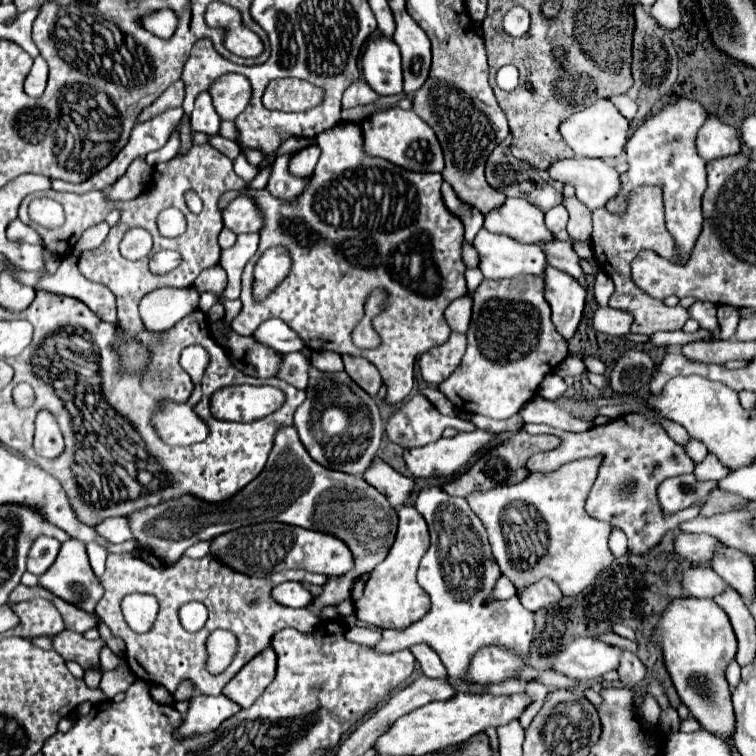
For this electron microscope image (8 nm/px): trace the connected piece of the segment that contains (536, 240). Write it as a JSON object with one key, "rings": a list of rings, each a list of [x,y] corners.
{"rings":[[[508,198],[502,208],[484,216],[484,228],[506,234],[520,244],[546,244],[556,240],[544,224],[544,212],[520,198]]]}

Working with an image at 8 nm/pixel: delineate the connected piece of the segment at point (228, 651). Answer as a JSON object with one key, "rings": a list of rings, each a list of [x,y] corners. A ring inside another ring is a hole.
{"rings":[[[214,630],[208,640],[206,640],[206,652],[208,652],[208,660],[206,660],[206,668],[210,674],[220,674],[224,672],[238,648],[238,640],[230,630]]]}

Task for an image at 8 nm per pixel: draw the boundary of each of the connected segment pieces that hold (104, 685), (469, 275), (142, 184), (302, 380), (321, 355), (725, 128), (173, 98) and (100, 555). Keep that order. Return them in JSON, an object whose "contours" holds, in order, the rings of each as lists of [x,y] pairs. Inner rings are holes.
{"contours":[[[[122,658],[120,666],[114,670],[106,670],[100,682],[100,688],[108,698],[114,698],[118,692],[126,692],[126,688],[135,681],[134,674],[130,671],[126,660]]],[[[468,268],[466,270],[466,288],[468,288],[470,294],[480,286],[482,280],[484,280],[484,276],[482,276],[482,272],[478,268]]],[[[136,158],[126,176],[122,176],[108,192],[106,192],[106,198],[110,202],[126,202],[126,200],[132,200],[136,198],[152,180],[152,172],[154,168],[146,164],[144,158]]],[[[302,352],[284,356],[284,364],[278,372],[280,380],[286,380],[288,384],[296,386],[298,390],[306,390],[308,386],[308,360]]],[[[312,352],[310,354],[310,362],[314,368],[322,370],[322,372],[336,372],[336,370],[344,370],[344,364],[342,364],[342,356],[336,354],[336,352]]],[[[710,114],[708,120],[704,122],[704,126],[700,128],[696,146],[698,146],[698,154],[704,160],[732,156],[742,150],[742,142],[740,142],[736,128],[732,128],[730,124],[724,124],[714,114]]],[[[178,80],[174,86],[170,86],[154,104],[150,104],[148,108],[144,108],[138,116],[138,122],[146,122],[154,116],[158,116],[160,112],[166,112],[170,108],[178,108],[182,106],[182,100],[184,100],[184,82]]],[[[88,542],[86,548],[88,548],[88,556],[90,556],[90,564],[92,564],[94,574],[102,576],[104,574],[104,562],[106,562],[108,550],[102,544],[98,544],[98,542]]]]}

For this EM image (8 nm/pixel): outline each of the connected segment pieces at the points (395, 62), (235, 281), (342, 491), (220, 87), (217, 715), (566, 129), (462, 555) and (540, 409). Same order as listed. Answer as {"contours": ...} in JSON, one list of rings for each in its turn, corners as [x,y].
{"contours":[[[[374,38],[362,58],[364,80],[380,96],[402,94],[402,66],[400,50],[390,38]]],[[[258,233],[239,234],[235,244],[221,252],[220,265],[227,274],[226,288],[222,292],[224,300],[239,299],[244,267],[256,253],[259,240]]],[[[282,428],[276,434],[270,458],[252,484],[246,484],[240,492],[224,502],[204,502],[192,494],[160,502],[156,506],[146,506],[126,516],[130,530],[140,544],[154,552],[156,558],[170,564],[176,562],[184,550],[200,540],[210,540],[218,534],[230,532],[252,522],[284,522],[308,530],[318,530],[340,538],[354,556],[354,568],[342,576],[328,578],[322,596],[310,606],[316,616],[324,606],[336,606],[350,598],[354,582],[376,568],[390,552],[396,536],[398,516],[384,494],[372,488],[358,476],[344,474],[338,470],[328,470],[314,462],[306,448],[302,446],[298,432],[294,428]]],[[[228,74],[216,80],[210,88],[214,108],[222,120],[234,120],[250,100],[250,84],[240,74]]],[[[198,694],[190,698],[188,714],[184,716],[182,724],[176,728],[176,738],[190,738],[198,734],[206,734],[218,730],[218,726],[234,716],[240,710],[238,704],[228,700],[226,696],[204,696]]],[[[598,100],[590,108],[568,118],[560,126],[560,134],[564,136],[568,146],[576,152],[576,156],[616,158],[624,152],[624,144],[628,140],[628,120],[618,112],[618,108],[610,100]]],[[[428,486],[416,496],[416,510],[430,528],[430,548],[418,568],[418,584],[430,594],[430,610],[404,632],[382,632],[382,640],[372,646],[372,650],[390,654],[426,642],[438,652],[452,678],[464,676],[468,656],[484,644],[508,644],[508,648],[516,648],[516,652],[524,652],[526,656],[534,630],[534,614],[528,612],[516,596],[504,602],[486,604],[502,572],[490,552],[486,528],[470,510],[468,502],[458,496],[448,496],[442,488]]],[[[534,396],[522,410],[520,410],[522,420],[534,422],[534,424],[548,424],[552,428],[560,428],[560,430],[570,430],[570,432],[584,432],[588,428],[592,428],[592,422],[580,420],[570,416],[568,412],[564,412],[556,402],[550,402],[542,396]]]]}

